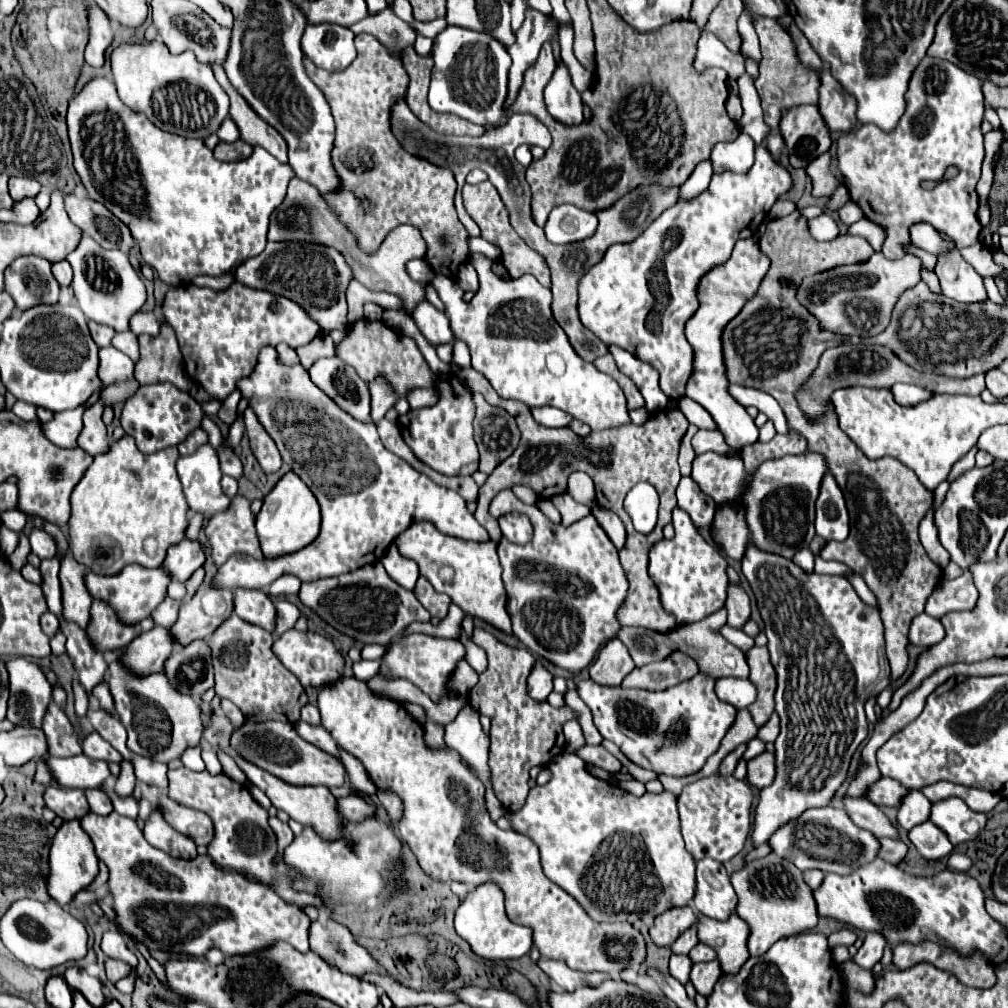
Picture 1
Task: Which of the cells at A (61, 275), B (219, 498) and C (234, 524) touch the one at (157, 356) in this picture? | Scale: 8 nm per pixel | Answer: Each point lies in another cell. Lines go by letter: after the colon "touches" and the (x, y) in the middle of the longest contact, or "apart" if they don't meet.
A: apart
B: apart
C: apart

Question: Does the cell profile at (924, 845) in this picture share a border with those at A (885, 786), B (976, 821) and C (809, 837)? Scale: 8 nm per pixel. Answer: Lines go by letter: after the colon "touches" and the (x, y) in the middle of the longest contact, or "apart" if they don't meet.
A: apart
B: touches (942, 831)
C: apart

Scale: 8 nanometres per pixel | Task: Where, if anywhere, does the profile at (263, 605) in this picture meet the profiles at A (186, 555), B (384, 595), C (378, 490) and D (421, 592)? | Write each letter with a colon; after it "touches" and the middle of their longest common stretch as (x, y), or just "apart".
A: apart
B: apart
C: touches (249, 588)
D: apart

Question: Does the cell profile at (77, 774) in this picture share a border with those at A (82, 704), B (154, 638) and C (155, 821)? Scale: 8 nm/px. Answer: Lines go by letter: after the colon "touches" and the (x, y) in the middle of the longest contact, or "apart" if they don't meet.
A: apart
B: apart
C: apart

